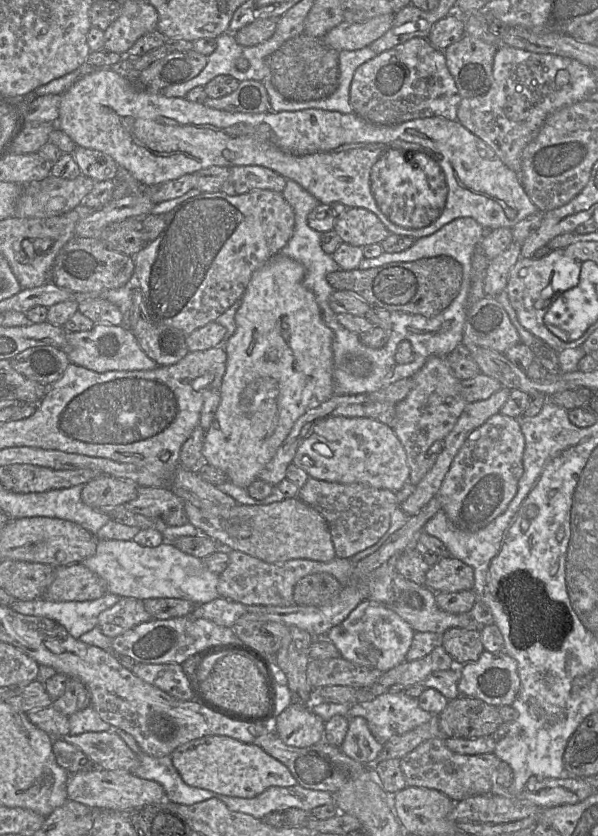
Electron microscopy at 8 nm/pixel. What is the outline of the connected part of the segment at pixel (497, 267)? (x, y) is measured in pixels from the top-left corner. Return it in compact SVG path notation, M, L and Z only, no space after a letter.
M513 241L506 250L489 261L484 279L486 296L496 297L507 287L510 269L520 257L521 244Z

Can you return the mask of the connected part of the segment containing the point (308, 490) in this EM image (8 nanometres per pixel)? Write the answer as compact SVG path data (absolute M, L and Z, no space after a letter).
M309 477L297 498L318 511L329 527L336 557L350 558L376 544L386 533L391 515L398 506L396 493L362 483L341 484Z

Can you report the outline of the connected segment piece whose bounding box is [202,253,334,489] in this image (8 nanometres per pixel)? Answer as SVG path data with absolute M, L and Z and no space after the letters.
M278 253L252 275L236 311L236 330L224 344L226 370L220 403L211 427L205 432L204 462L226 473L228 481L246 489L276 454L295 422L307 410L334 395L333 331L324 323L312 291L304 285L304 266Z

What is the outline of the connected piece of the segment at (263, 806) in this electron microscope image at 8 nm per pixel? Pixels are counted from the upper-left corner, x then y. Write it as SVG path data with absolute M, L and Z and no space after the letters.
M298 783L289 787L272 786L254 798L231 797L217 793L216 797L206 797L202 801L211 798L221 800L232 811L257 819L286 808L299 808L311 813L318 806L335 804L332 793L307 789Z

